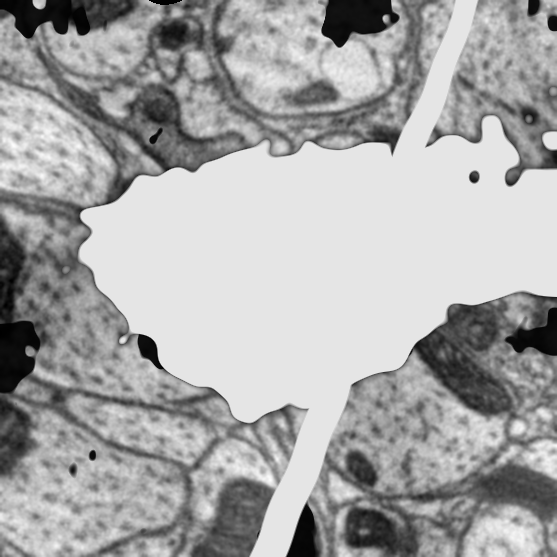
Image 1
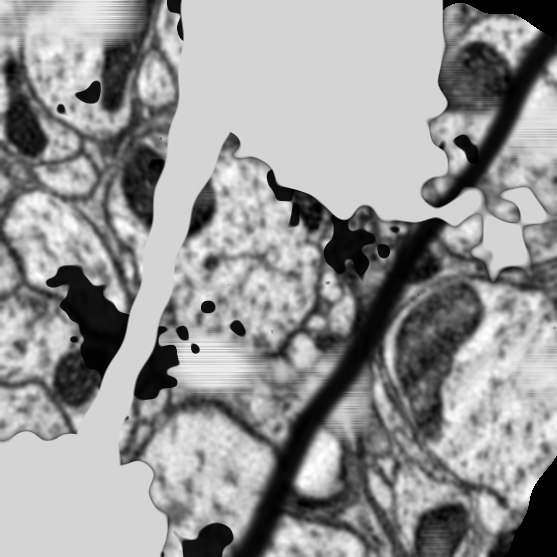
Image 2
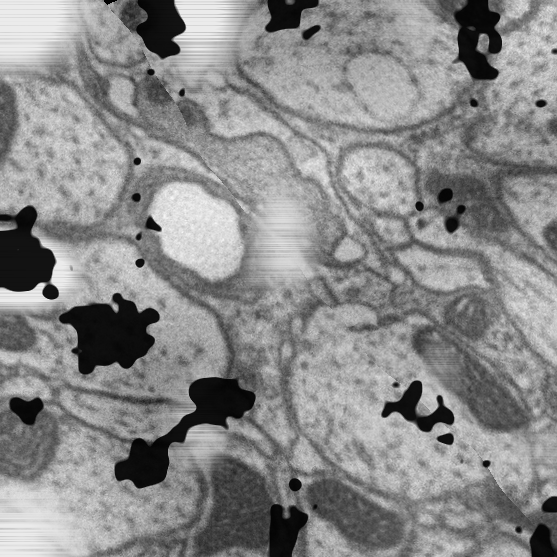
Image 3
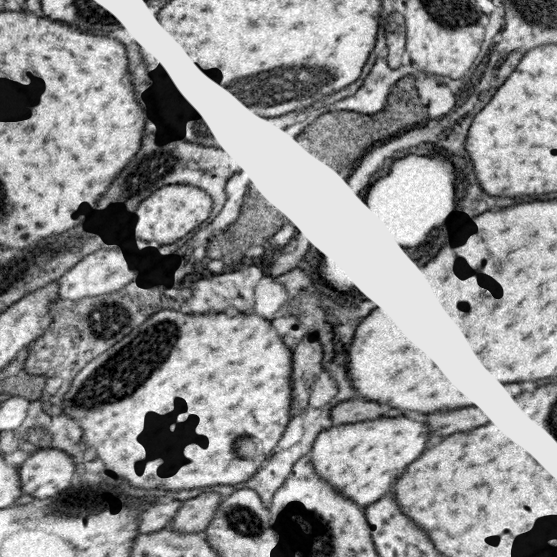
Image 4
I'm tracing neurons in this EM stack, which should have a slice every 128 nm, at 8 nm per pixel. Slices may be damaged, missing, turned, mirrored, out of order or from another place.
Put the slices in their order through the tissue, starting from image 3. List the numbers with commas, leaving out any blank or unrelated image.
3, 1, 4, 2

